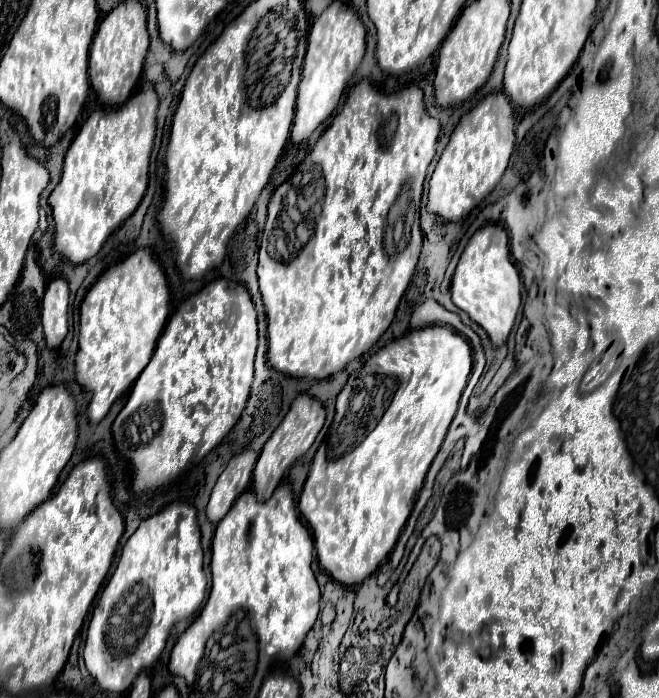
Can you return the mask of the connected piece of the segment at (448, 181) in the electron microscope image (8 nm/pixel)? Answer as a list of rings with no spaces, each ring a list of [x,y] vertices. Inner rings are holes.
[[[504,92],[484,96],[468,114],[464,114],[430,176],[428,210],[454,222],[476,208],[496,188],[508,166],[516,140],[514,126],[514,108]]]

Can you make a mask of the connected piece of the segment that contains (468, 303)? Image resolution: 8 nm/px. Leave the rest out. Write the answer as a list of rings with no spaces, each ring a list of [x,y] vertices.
[[[486,224],[474,232],[468,240],[450,286],[452,302],[464,310],[478,326],[482,326],[494,346],[502,346],[514,326],[522,296],[520,296],[520,274],[510,262],[508,234],[496,224]]]

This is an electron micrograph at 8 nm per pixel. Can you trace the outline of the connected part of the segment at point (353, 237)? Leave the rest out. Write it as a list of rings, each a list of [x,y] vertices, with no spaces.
[[[360,80],[348,90],[342,110],[332,118],[332,124],[306,156],[308,166],[320,166],[320,170],[324,170],[324,214],[320,214],[320,222],[316,222],[312,242],[300,250],[296,262],[276,262],[276,258],[268,258],[264,250],[260,250],[258,256],[258,282],[268,316],[268,362],[272,368],[294,378],[308,376],[324,380],[340,372],[348,362],[360,358],[386,332],[414,274],[422,248],[422,232],[416,220],[408,246],[400,254],[388,256],[382,252],[384,220],[406,180],[412,180],[418,210],[426,168],[436,154],[438,132],[440,124],[426,112],[422,90],[416,86],[388,96],[378,92],[368,80]]]

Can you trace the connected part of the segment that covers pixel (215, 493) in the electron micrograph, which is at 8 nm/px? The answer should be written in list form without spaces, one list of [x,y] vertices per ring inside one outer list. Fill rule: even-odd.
[[[242,450],[228,462],[228,466],[220,474],[220,478],[212,490],[210,502],[206,506],[206,516],[212,524],[218,524],[230,510],[232,502],[248,488],[256,458],[258,458],[258,452]]]

